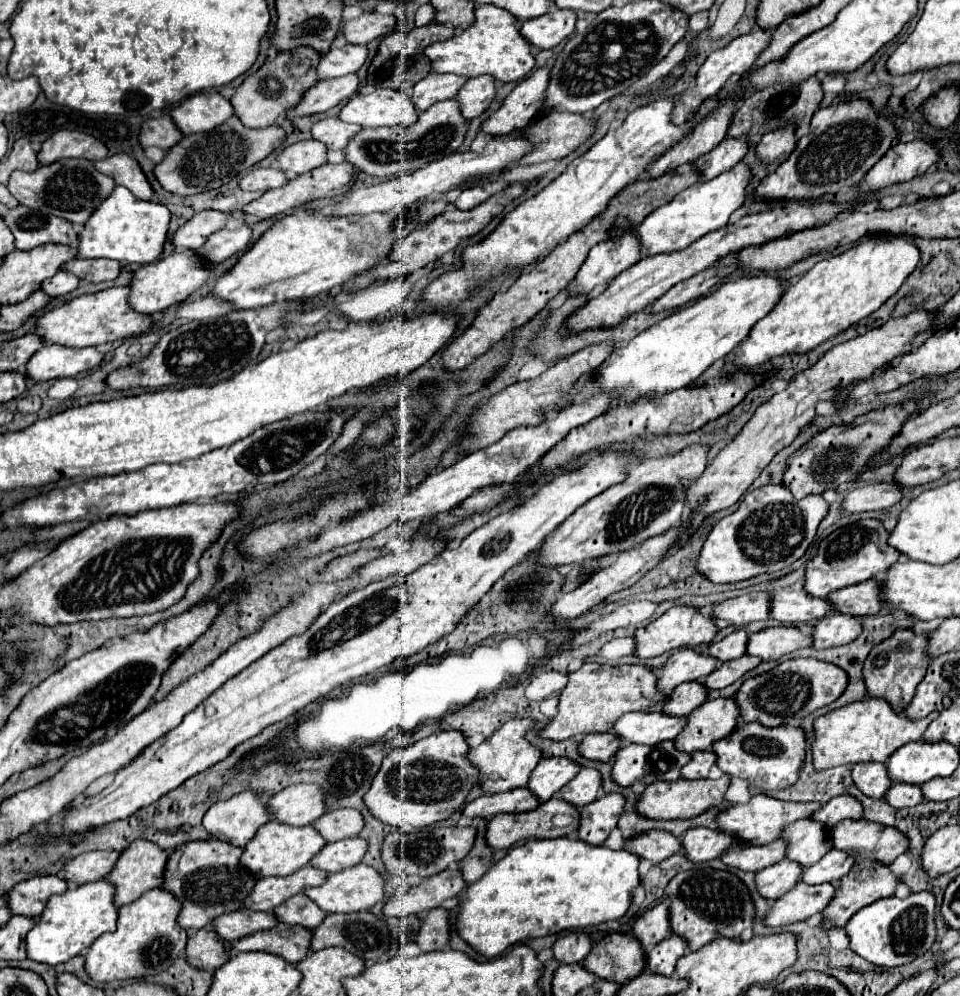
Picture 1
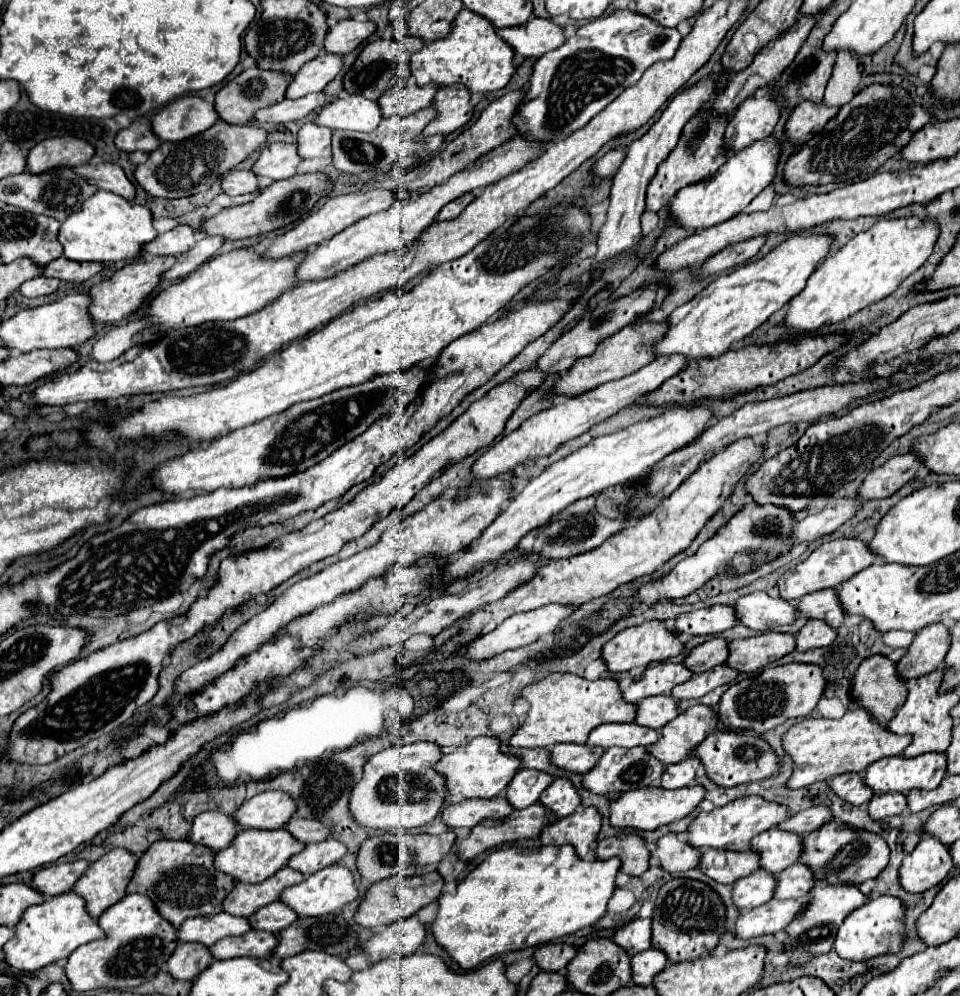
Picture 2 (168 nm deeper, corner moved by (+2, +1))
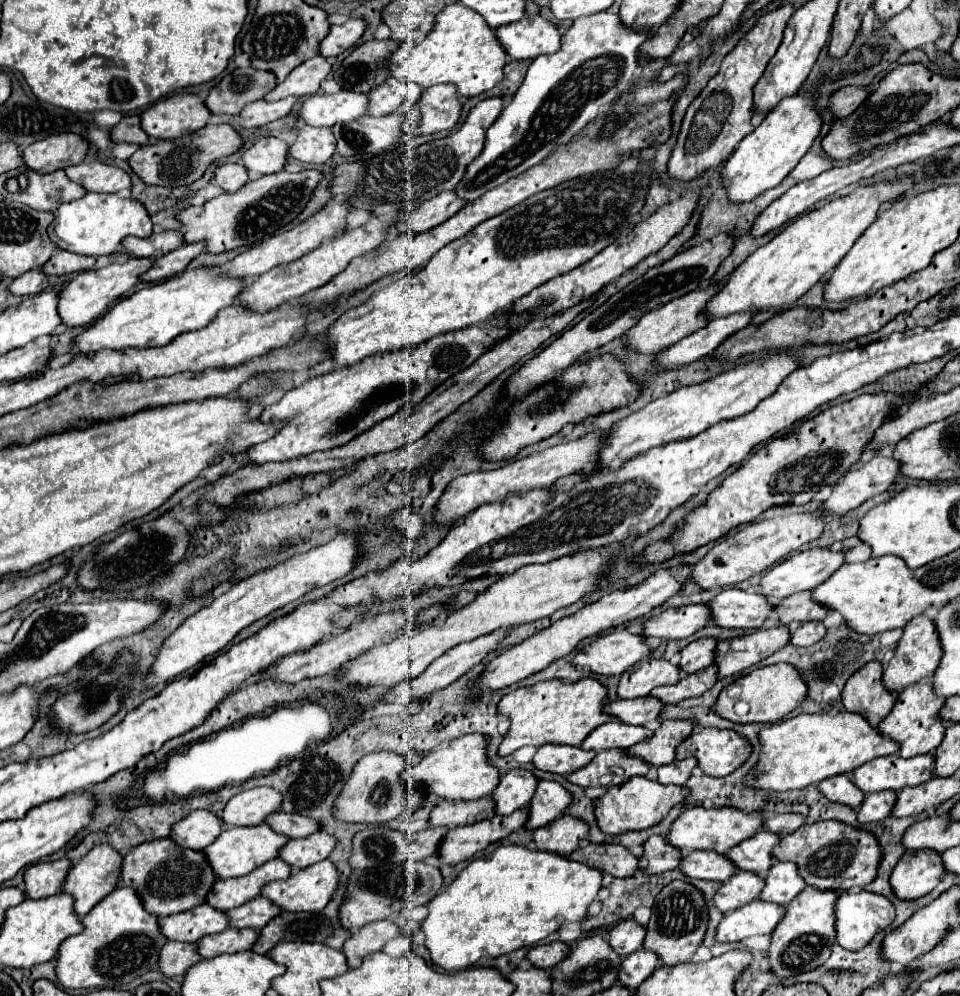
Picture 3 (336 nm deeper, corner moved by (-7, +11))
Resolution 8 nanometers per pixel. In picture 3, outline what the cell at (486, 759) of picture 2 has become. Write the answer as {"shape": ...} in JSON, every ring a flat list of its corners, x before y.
{"shape":[[466,734,456,738,436,750,428,752,420,764,410,768,410,778,426,788,426,792,442,796,446,800,478,800,490,796,500,782,500,772,488,760,488,742,490,736,484,734]]}

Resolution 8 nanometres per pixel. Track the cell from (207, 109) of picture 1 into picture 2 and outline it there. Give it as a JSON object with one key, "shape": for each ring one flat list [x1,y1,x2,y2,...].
{"shape":[[181,96,149,118,153,134,163,142,179,142,201,134,217,120,219,116,213,110,213,104,199,96]]}

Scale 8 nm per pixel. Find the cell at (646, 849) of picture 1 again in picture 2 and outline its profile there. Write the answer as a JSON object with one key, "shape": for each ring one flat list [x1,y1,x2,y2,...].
{"shape":[[621,834,615,838,605,838,597,844,595,858,621,858,621,872,629,876,641,876,649,868,649,850,645,842,635,834]]}

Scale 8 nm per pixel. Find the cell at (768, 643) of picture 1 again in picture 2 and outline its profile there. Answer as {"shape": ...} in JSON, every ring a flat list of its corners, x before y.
{"shape":[[763,632,753,638,729,642,727,666,737,672,759,672,767,664,783,658,795,648,795,636,781,632]]}

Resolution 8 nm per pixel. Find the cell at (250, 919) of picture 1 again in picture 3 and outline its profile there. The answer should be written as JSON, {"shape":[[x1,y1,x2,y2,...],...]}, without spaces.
{"shape":[[200,904,200,908,192,908,162,918,162,932,166,932,168,940,178,942,196,942,202,936,216,934,226,928,228,928,226,914,222,910,212,908,210,904]]}

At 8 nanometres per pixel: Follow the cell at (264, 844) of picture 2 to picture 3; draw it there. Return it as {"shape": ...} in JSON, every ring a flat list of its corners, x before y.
{"shape":[[258,824,250,828,228,828,218,836,218,840,214,840,214,844,206,848,206,854,210,858,214,872,218,872,218,878,224,880,224,878,234,878,234,876,244,876,256,870,258,866,266,864,268,860,278,858,280,848,286,846,288,842,290,842,288,836,274,832,268,824]]}

